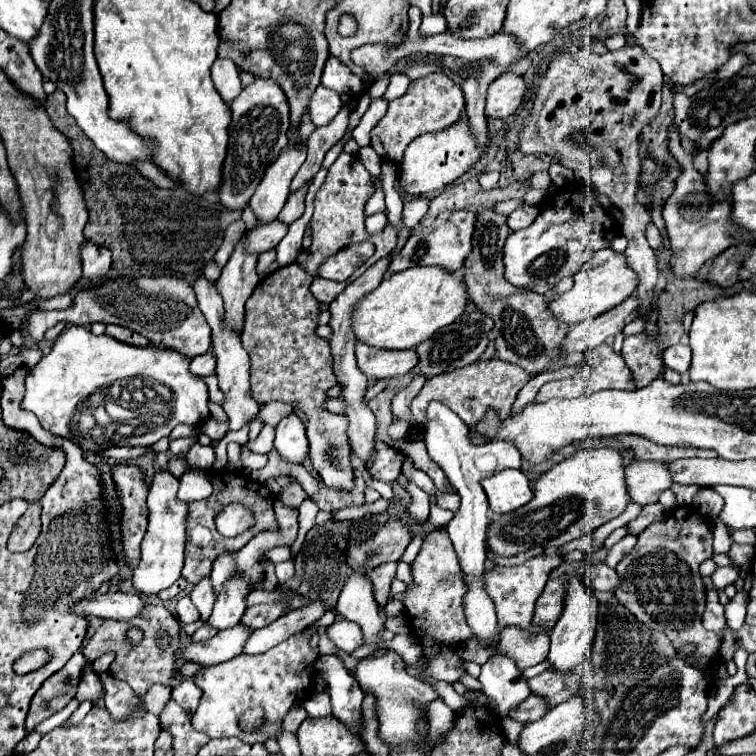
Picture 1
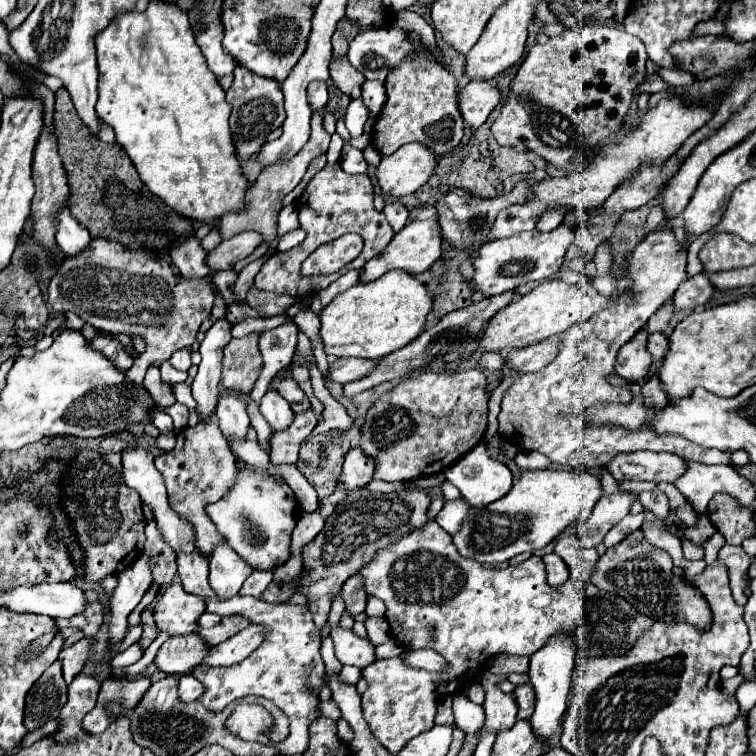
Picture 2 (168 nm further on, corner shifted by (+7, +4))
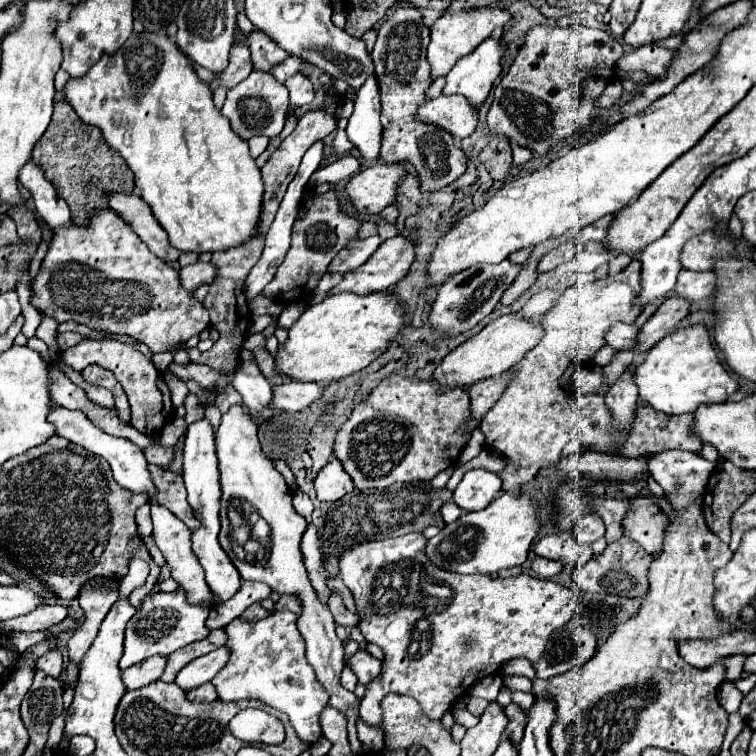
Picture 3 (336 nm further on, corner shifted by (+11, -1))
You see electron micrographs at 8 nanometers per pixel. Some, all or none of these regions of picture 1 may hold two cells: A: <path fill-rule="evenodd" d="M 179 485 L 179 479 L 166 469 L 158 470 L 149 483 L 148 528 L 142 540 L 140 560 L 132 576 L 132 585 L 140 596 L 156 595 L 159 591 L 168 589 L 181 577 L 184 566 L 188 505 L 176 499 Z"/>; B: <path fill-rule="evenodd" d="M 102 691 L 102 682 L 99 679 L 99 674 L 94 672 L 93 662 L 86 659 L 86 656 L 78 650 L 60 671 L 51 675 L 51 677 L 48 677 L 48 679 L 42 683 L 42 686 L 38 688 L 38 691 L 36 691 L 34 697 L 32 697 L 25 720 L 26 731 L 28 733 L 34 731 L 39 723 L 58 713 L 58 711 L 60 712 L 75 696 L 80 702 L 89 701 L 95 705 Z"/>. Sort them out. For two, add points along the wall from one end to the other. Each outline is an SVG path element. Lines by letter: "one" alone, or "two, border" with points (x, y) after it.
A: one
B: two, border (89, 660), (82, 668), (75, 695)

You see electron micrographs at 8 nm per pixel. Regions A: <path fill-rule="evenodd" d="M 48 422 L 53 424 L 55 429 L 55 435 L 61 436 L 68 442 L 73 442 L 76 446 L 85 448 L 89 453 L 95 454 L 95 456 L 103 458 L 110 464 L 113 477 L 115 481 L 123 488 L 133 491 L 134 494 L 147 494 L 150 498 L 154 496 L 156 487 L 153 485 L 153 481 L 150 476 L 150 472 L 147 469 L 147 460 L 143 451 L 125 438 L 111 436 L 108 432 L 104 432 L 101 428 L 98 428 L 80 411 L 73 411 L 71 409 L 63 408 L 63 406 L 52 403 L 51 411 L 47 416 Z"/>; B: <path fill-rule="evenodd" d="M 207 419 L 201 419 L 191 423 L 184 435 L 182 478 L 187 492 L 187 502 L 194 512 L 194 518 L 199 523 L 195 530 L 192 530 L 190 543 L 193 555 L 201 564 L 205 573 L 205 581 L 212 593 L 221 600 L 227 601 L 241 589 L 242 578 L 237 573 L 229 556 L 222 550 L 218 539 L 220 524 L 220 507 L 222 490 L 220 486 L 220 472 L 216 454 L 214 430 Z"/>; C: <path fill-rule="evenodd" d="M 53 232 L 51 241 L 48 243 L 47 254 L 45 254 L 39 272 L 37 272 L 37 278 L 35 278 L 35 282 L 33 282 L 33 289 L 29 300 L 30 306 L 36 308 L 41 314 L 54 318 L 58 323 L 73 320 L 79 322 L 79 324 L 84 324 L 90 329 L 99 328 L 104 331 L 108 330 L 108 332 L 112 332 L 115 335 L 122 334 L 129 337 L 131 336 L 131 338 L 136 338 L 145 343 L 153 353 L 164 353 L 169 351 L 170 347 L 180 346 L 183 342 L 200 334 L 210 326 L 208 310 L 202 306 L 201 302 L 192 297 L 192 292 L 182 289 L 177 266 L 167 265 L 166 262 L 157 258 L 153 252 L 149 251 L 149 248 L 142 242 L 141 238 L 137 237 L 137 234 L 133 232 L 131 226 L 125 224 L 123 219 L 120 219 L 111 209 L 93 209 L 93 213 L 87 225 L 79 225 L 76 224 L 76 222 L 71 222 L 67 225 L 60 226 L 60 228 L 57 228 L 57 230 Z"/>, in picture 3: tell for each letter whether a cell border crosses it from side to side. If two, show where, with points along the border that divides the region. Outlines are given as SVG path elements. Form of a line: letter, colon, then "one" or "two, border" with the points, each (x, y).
A: one
B: one
C: one

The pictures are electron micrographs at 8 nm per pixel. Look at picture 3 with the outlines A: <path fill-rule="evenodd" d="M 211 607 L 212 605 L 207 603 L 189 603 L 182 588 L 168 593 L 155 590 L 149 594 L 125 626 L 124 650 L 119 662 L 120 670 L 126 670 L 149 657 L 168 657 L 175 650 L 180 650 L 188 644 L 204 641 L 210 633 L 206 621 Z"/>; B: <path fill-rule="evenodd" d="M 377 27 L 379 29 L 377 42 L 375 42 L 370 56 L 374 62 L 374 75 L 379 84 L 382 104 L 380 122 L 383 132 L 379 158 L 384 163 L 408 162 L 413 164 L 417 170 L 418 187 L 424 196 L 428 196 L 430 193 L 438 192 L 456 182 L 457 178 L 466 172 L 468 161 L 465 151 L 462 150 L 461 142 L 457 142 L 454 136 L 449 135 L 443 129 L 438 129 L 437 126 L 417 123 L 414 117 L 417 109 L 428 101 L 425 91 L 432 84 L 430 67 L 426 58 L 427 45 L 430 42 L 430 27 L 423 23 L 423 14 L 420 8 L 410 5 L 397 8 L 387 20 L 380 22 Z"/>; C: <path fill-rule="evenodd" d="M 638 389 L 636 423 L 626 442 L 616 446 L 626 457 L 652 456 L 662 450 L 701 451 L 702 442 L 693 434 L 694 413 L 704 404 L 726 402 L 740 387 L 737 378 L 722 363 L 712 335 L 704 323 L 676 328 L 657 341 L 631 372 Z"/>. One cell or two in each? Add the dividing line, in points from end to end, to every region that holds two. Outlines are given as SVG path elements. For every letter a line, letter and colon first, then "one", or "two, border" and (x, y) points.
A: one
B: one
C: two, border (639, 404), (648, 404), (654, 410), (670, 415), (681, 415), (687, 412), (693, 413)

